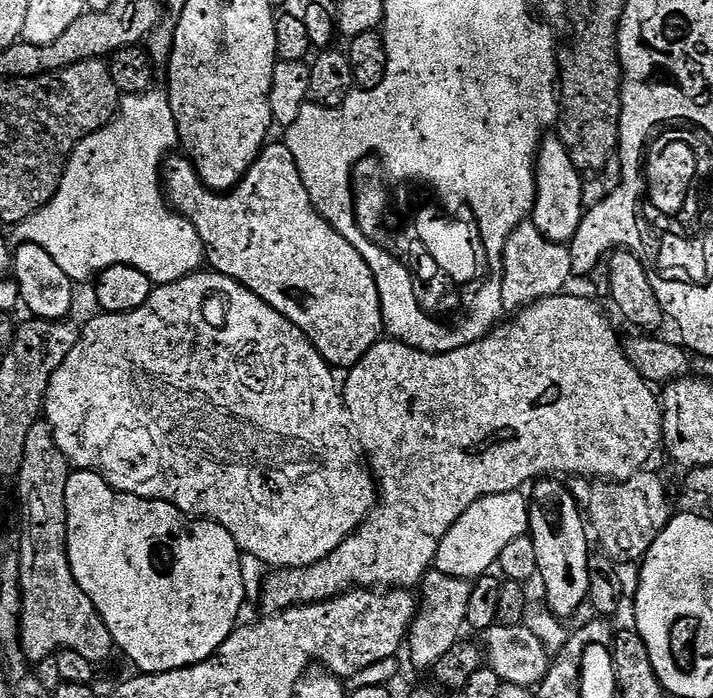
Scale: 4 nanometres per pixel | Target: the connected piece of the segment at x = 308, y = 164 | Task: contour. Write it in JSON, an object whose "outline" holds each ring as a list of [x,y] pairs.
{"outline":[[[376,87],[352,91],[337,108],[329,108],[327,104],[315,102],[304,104],[302,114],[298,114],[293,124],[287,125],[286,132],[288,132],[286,143],[290,154],[294,154],[294,162],[298,162],[302,182],[320,216],[327,224],[333,224],[338,234],[342,234],[342,238],[355,241],[348,197],[348,169],[360,153],[368,152],[369,148],[376,149]]]}

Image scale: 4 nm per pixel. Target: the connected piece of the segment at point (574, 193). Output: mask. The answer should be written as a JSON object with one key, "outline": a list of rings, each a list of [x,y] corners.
{"outline":[[[563,139],[541,140],[540,150],[536,153],[536,205],[532,207],[530,220],[553,244],[567,245],[578,234],[578,226],[586,211],[584,180],[579,171],[581,169]]]}

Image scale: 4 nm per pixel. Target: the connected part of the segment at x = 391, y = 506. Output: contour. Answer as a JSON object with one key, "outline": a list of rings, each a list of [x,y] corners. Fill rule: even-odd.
{"outline":[[[561,294],[558,296],[551,296],[545,300],[539,300],[537,304],[530,304],[519,309],[520,312],[513,318],[509,324],[501,323],[499,326],[492,329],[487,336],[482,337],[481,340],[475,340],[472,344],[462,345],[460,347],[452,347],[449,352],[423,352],[420,348],[417,348],[410,344],[403,344],[401,340],[394,340],[391,338],[381,338],[374,347],[370,349],[358,362],[353,364],[351,368],[347,369],[345,379],[342,384],[342,391],[344,394],[344,404],[348,407],[348,415],[352,417],[353,427],[358,433],[358,439],[362,445],[363,451],[366,453],[367,459],[370,461],[371,471],[374,473],[375,479],[378,481],[378,503],[373,508],[372,513],[364,519],[363,524],[356,529],[352,535],[348,536],[342,542],[342,546],[338,546],[338,550],[334,550],[326,558],[322,558],[316,564],[311,564],[305,568],[282,568],[273,571],[269,575],[268,579],[264,581],[264,587],[262,589],[262,601],[264,600],[264,612],[268,614],[275,614],[278,612],[284,612],[288,608],[296,608],[300,604],[317,604],[323,600],[329,600],[335,596],[340,596],[344,592],[350,592],[357,588],[371,588],[387,590],[390,588],[402,588],[405,590],[412,590],[417,587],[427,575],[429,569],[435,565],[436,555],[438,554],[439,544],[442,542],[444,536],[451,527],[454,526],[462,514],[466,514],[472,504],[478,502],[480,499],[486,498],[488,495],[502,495],[507,492],[519,492],[524,488],[523,484],[528,484],[531,480],[539,481],[541,478],[551,477],[553,474],[560,474],[556,472],[565,472],[566,475],[572,476],[596,476],[592,478],[603,478],[608,482],[615,482],[617,480],[629,480],[630,477],[636,475],[637,472],[643,472],[649,467],[648,459],[655,454],[656,451],[661,451],[662,441],[664,438],[664,413],[662,411],[661,401],[658,399],[658,392],[656,392],[651,383],[645,380],[640,372],[636,369],[632,363],[632,359],[628,357],[627,351],[622,347],[622,340],[616,337],[616,332],[612,329],[612,324],[608,321],[608,316],[595,304],[592,300],[587,300],[584,296],[568,296],[569,294]]]}

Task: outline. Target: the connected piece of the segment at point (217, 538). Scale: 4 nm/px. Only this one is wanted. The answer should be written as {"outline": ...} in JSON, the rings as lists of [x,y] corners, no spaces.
{"outline":[[[76,470],[69,475],[66,484],[66,508],[68,510],[68,557],[74,578],[78,586],[82,586],[90,602],[94,602],[98,614],[106,622],[112,635],[113,645],[119,651],[121,648],[140,667],[137,669],[141,673],[169,672],[209,660],[222,646],[222,642],[226,642],[226,638],[230,638],[230,634],[236,631],[238,627],[236,619],[239,618],[240,611],[246,603],[242,582],[242,562],[240,561],[242,553],[234,537],[222,525],[214,520],[190,517],[164,500],[147,500],[141,496],[119,492],[117,488],[111,488],[108,485],[107,479],[100,472],[87,470]]]}

